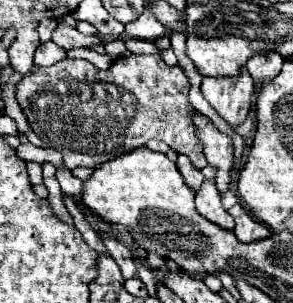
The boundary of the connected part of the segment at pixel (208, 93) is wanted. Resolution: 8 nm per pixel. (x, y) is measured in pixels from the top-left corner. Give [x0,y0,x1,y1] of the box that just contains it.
[202,69,254,127]

